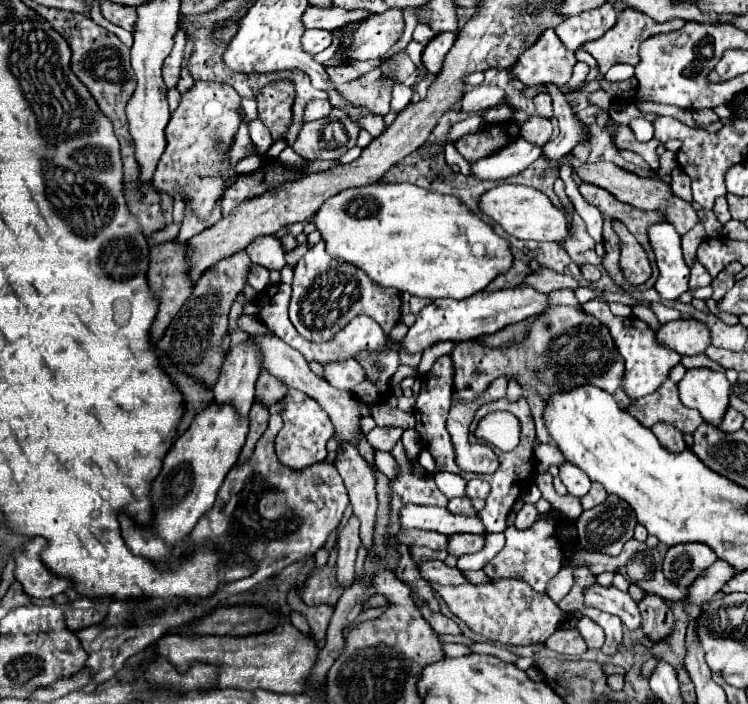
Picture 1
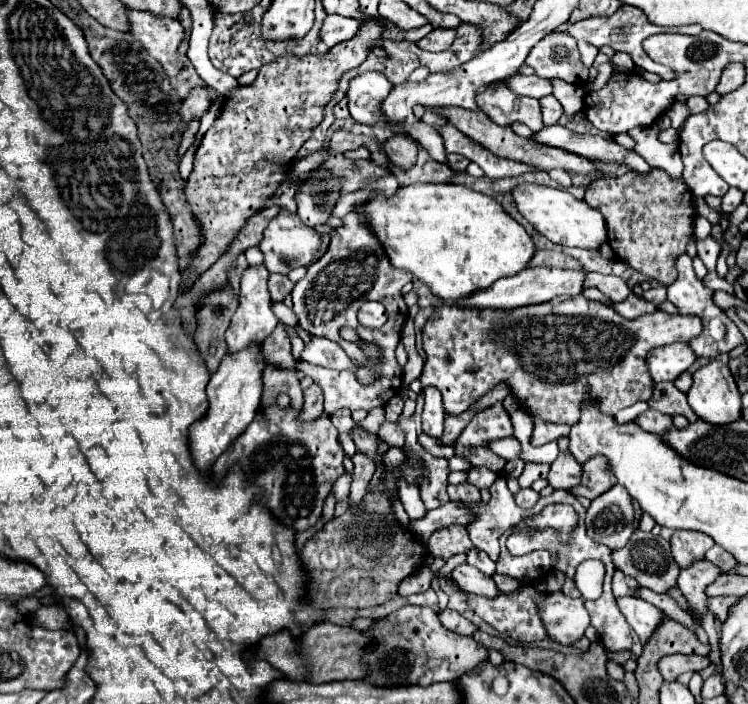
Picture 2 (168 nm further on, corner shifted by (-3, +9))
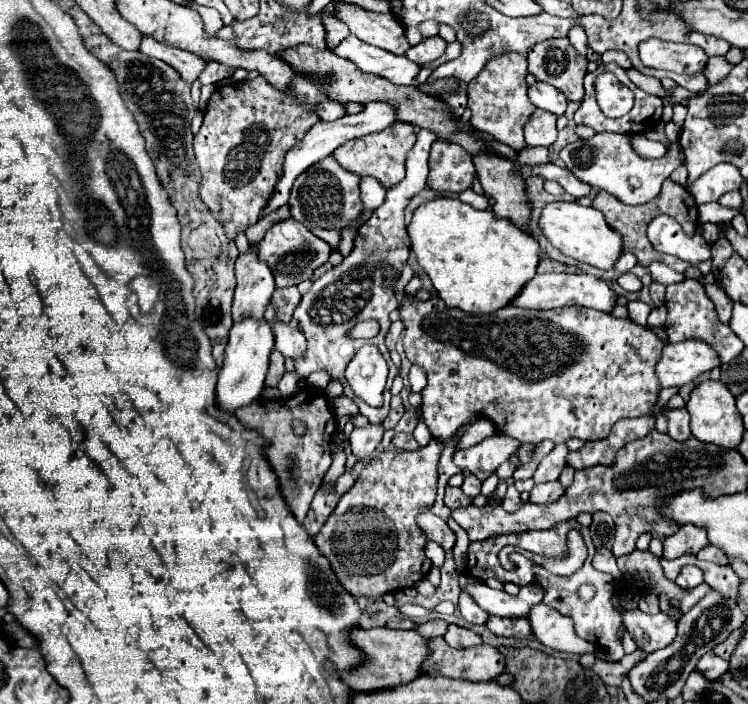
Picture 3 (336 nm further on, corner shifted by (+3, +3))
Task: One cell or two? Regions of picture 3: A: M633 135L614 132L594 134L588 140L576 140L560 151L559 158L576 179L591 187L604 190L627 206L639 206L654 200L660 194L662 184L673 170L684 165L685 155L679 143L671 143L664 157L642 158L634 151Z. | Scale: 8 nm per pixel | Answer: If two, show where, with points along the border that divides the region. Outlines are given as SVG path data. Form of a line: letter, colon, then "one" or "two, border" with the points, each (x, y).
A: one

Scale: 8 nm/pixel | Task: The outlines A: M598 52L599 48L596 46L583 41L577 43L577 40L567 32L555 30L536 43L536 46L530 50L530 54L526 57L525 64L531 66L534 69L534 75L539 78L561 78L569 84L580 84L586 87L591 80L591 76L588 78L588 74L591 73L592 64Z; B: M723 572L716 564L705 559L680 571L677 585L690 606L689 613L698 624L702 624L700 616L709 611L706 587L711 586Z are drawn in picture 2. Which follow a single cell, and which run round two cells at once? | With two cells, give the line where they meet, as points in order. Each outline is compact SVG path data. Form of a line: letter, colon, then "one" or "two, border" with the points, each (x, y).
A: two, border (577, 43), (576, 46), (580, 60), (590, 70)
B: one

